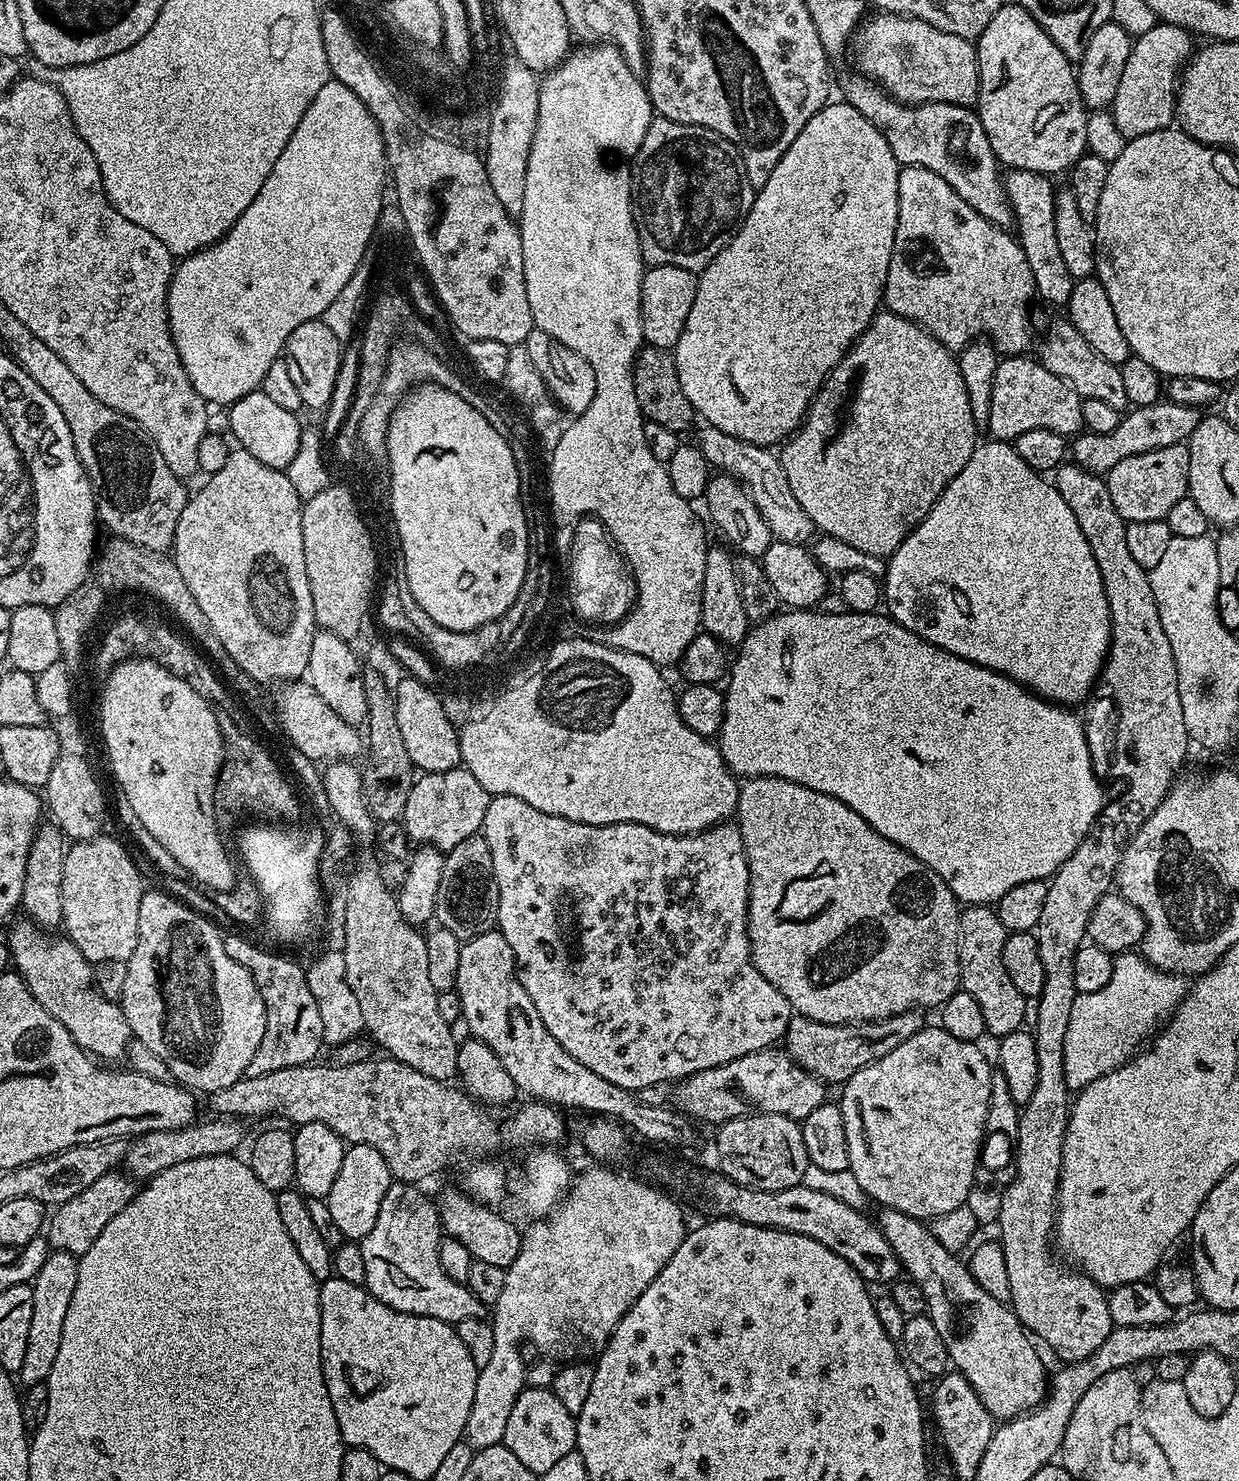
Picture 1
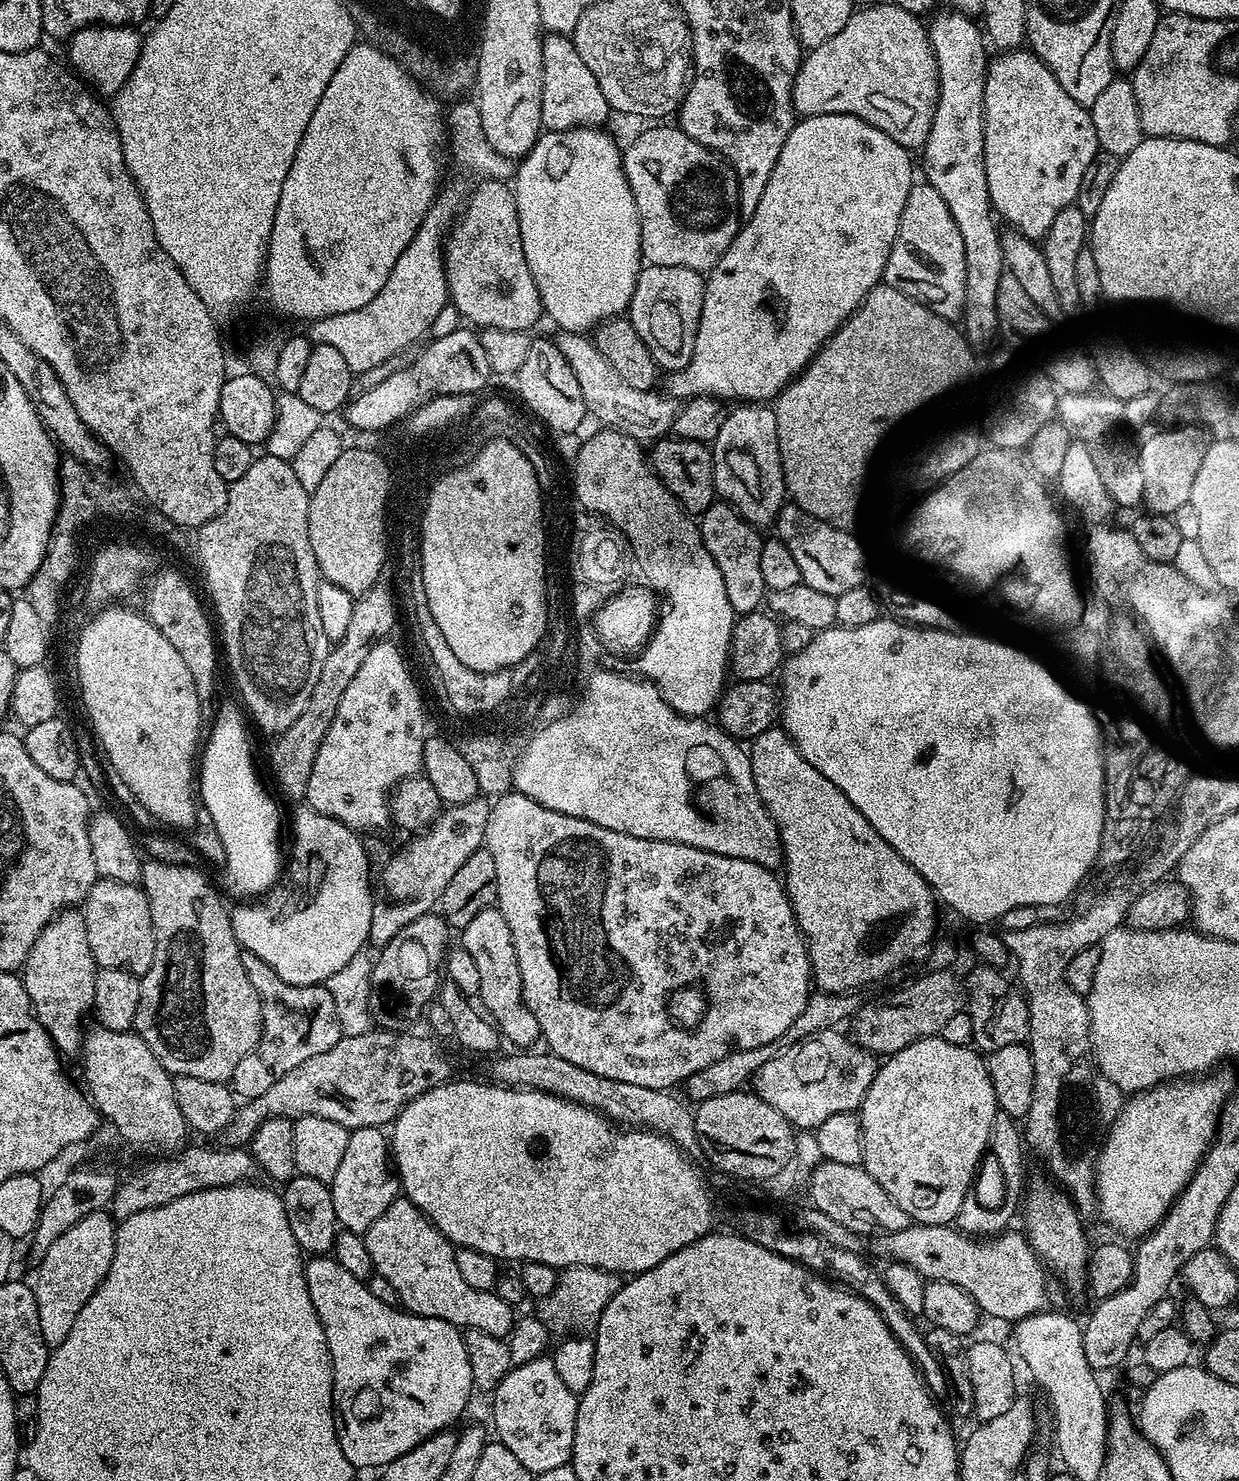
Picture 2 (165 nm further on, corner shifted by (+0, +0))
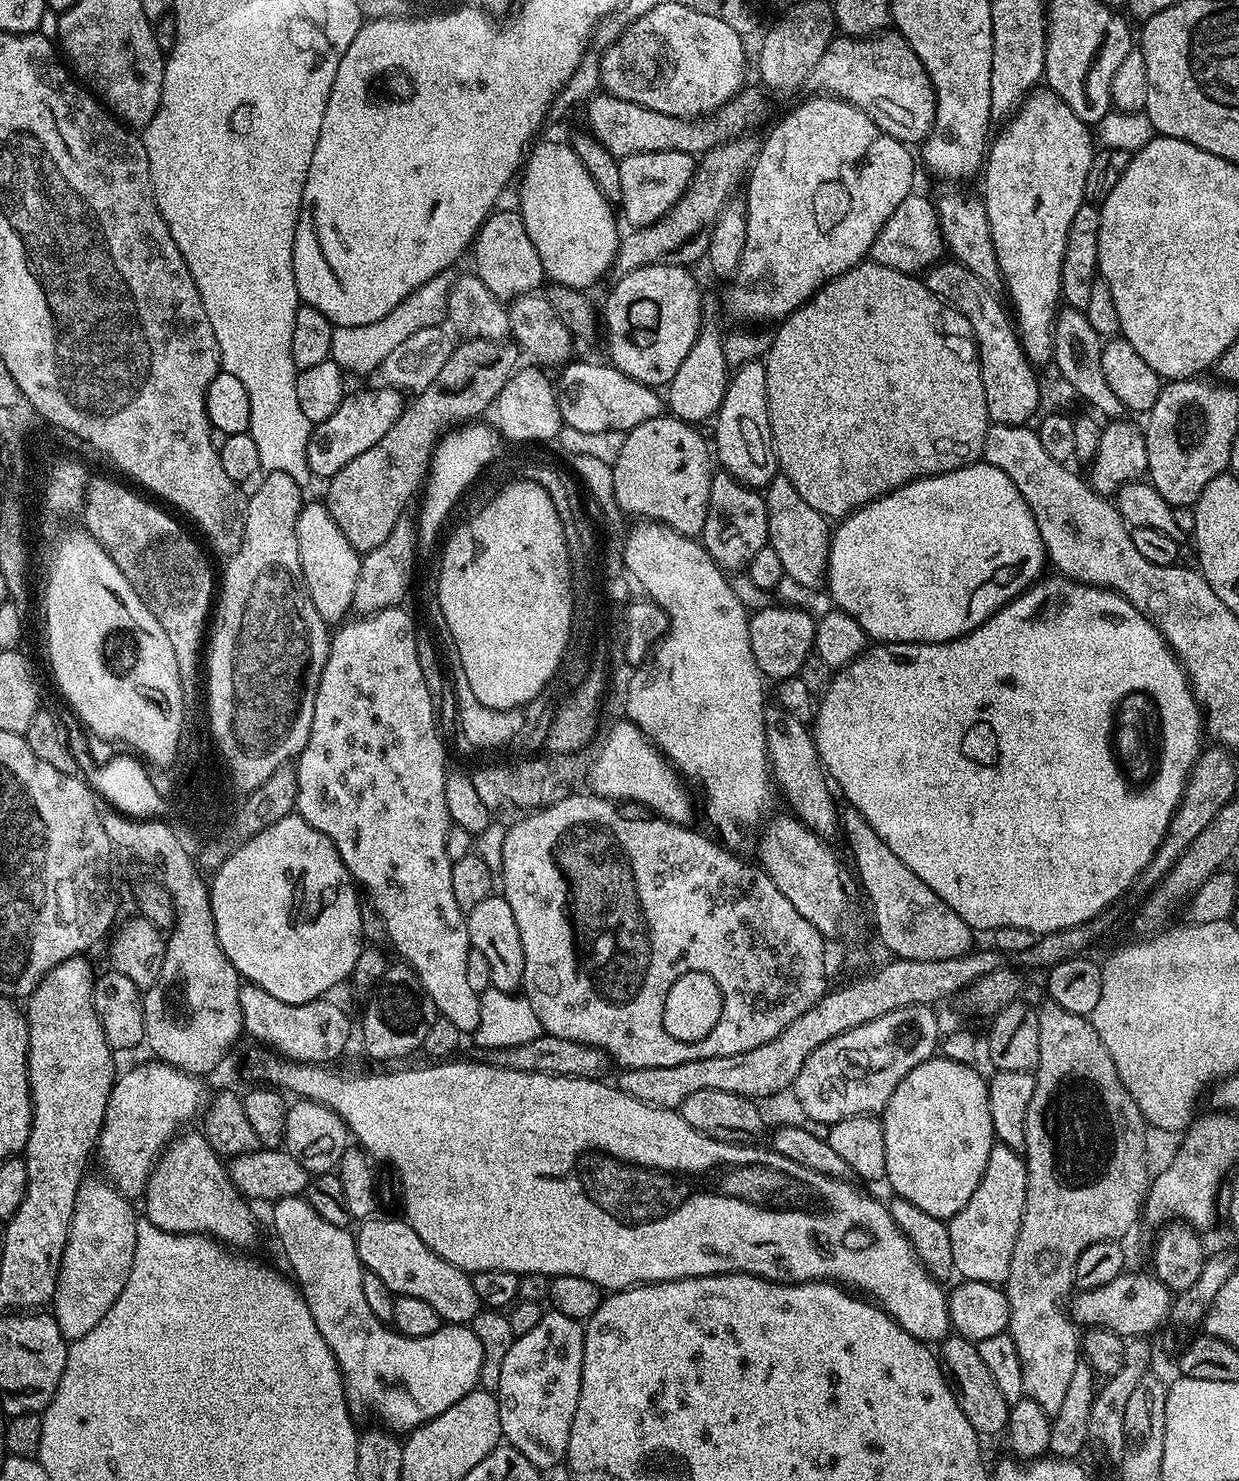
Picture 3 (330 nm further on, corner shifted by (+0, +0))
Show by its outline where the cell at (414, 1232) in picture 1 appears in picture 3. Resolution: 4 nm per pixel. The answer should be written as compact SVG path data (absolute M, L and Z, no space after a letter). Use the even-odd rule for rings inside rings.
M369 1218L359 1225L360 1232L355 1233L356 1253L360 1263L367 1271L378 1274L382 1282L396 1296L422 1298L438 1310L441 1321L450 1324L471 1325L472 1319L481 1312L478 1294L474 1294L474 1286L469 1273L463 1272L458 1266L446 1262L408 1225L407 1219L376 1220Z

